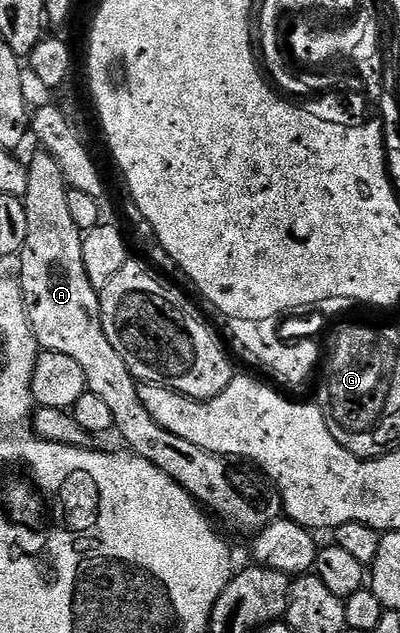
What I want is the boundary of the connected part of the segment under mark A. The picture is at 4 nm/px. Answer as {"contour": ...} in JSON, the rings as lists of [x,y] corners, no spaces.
{"contour":[[[38,151],[34,158],[29,158],[26,166],[28,171],[28,191],[25,195],[26,210],[28,211],[28,239],[24,239],[24,247],[20,254],[22,261],[22,294],[28,311],[30,326],[34,338],[38,340],[39,350],[47,353],[68,355],[84,371],[84,379],[88,392],[98,396],[112,411],[114,429],[122,436],[127,450],[135,453],[140,459],[148,459],[152,467],[160,467],[164,475],[171,477],[176,484],[184,487],[194,496],[194,500],[209,511],[219,522],[231,525],[238,533],[257,535],[277,519],[283,516],[282,497],[273,484],[265,480],[253,481],[250,477],[238,473],[238,469],[231,458],[204,451],[204,447],[196,447],[196,443],[188,443],[188,439],[180,439],[180,435],[172,435],[172,431],[164,431],[160,423],[148,415],[144,403],[140,403],[139,382],[134,380],[132,371],[128,371],[128,363],[116,355],[116,347],[108,343],[108,335],[104,335],[102,322],[102,298],[99,290],[92,287],[88,279],[88,271],[84,271],[84,251],[82,250],[83,230],[76,227],[72,214],[68,211],[68,186],[64,171],[60,171],[60,163],[52,159],[52,155],[45,151]]]}

